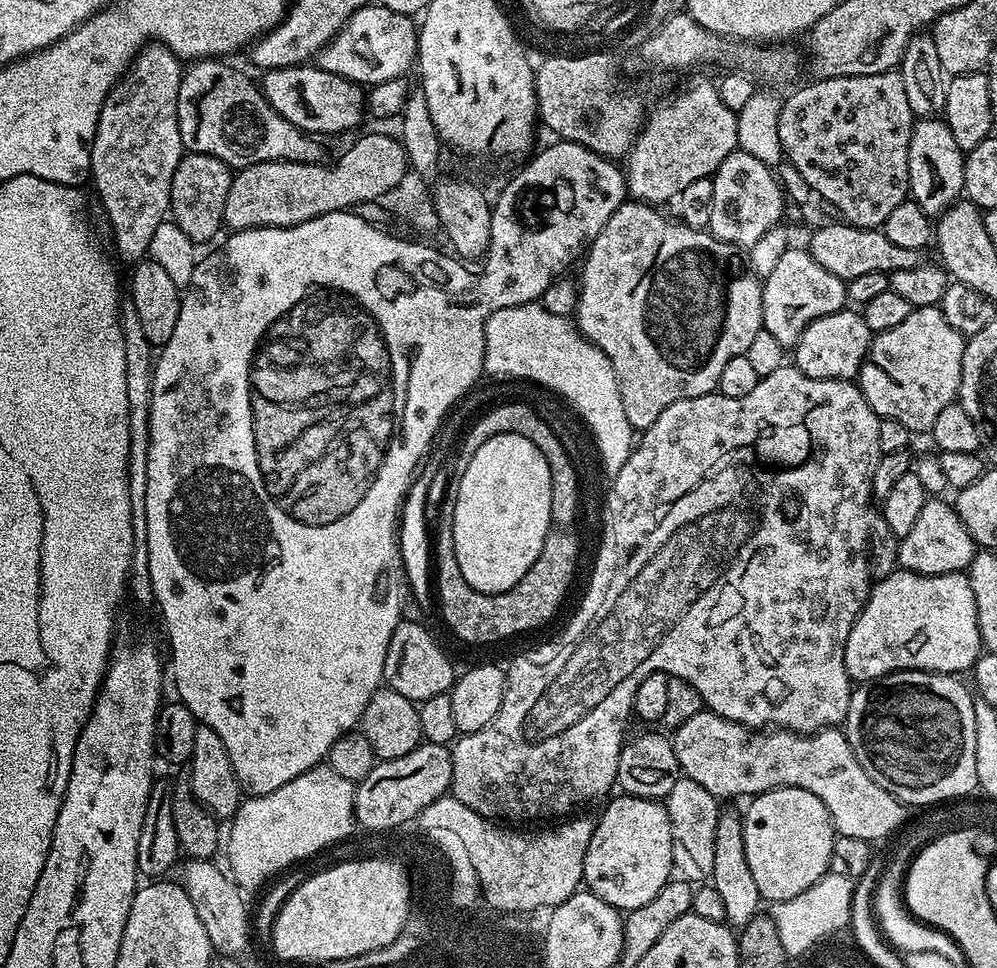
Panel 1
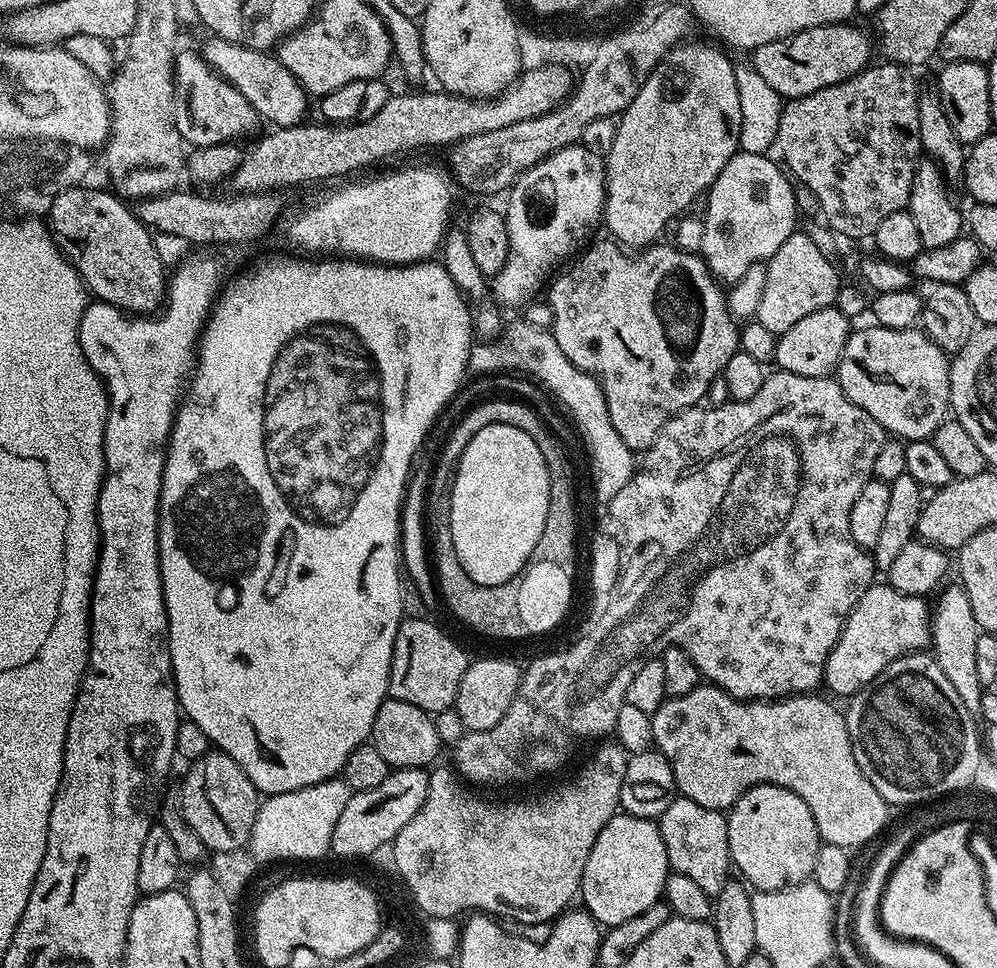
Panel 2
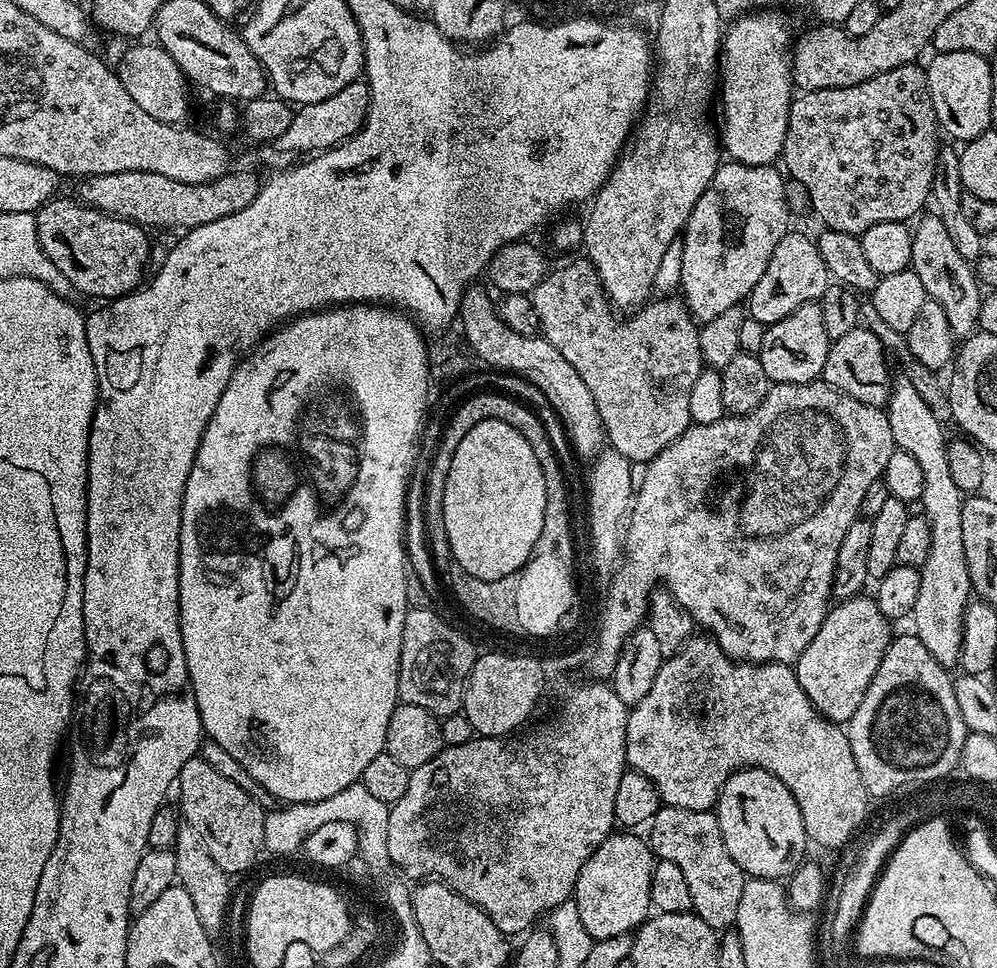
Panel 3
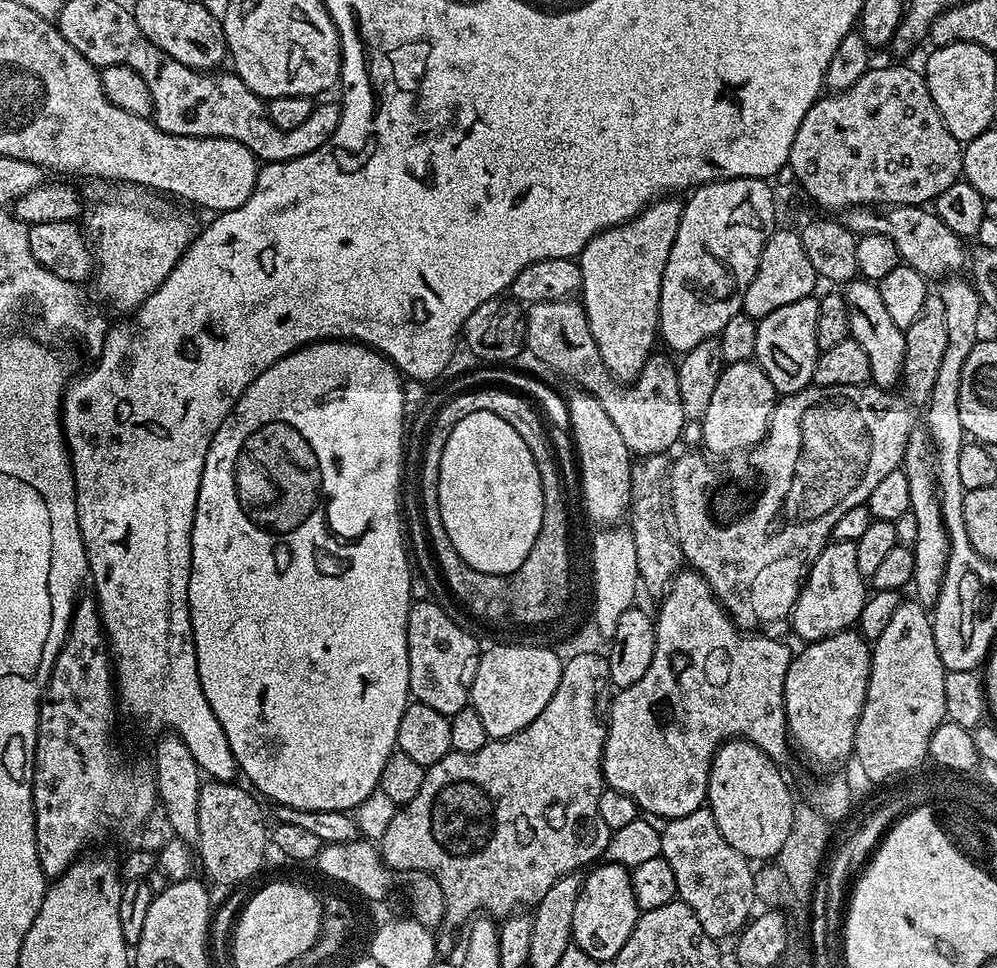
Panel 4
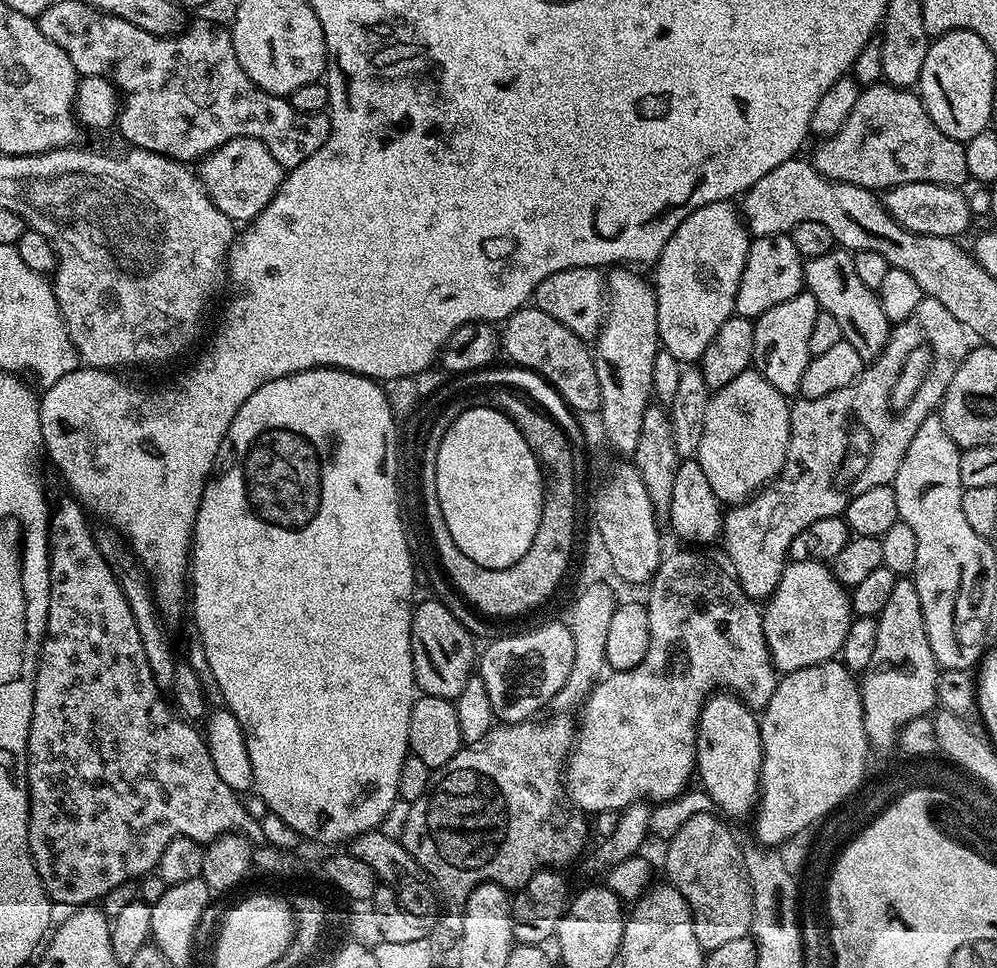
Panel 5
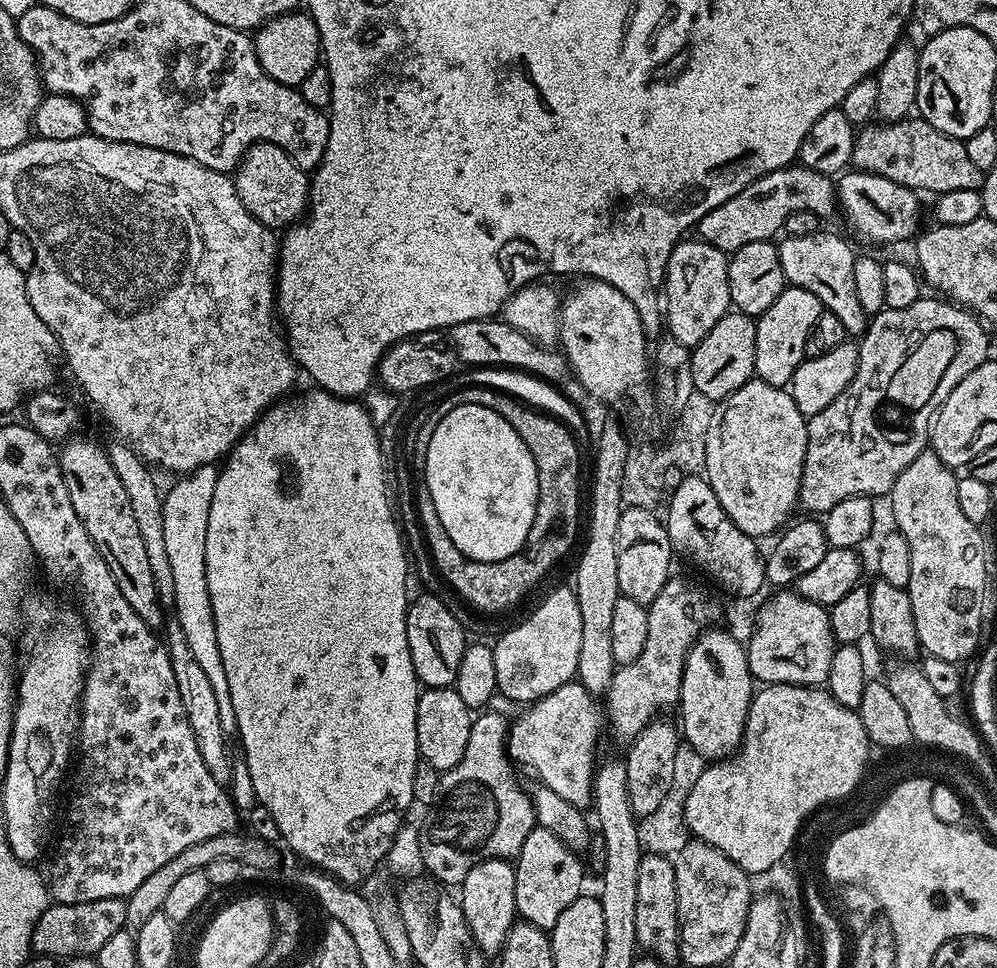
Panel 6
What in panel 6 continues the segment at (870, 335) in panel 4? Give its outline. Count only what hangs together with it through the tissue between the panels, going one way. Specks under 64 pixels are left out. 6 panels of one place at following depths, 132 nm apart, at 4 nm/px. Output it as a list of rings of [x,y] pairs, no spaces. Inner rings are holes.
[[[827,230],[805,236],[784,236],[781,241],[778,247],[785,281],[793,288],[810,290],[810,294],[818,298],[823,311],[838,314],[849,337],[863,337],[868,331],[870,316],[862,310],[862,302],[858,302],[858,293],[854,287],[854,262],[857,253],[852,252],[851,246],[842,237]]]

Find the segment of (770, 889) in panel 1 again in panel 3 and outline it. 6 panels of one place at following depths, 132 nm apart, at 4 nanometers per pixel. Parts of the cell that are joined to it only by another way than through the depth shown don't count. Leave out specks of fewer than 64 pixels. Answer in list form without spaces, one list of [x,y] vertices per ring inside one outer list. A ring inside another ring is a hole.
[[[761,768],[736,769],[722,786],[714,811],[722,830],[722,842],[745,877],[783,881],[805,859],[804,847],[809,847],[810,841],[802,822],[802,810],[798,810],[794,794],[774,774]]]

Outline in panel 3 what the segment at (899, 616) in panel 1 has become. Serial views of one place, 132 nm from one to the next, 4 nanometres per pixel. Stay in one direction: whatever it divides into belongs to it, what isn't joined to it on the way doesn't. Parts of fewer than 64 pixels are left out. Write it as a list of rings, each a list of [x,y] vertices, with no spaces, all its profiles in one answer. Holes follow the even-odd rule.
[[[871,595],[852,596],[829,607],[822,626],[818,626],[818,634],[814,634],[810,646],[802,650],[794,665],[798,686],[806,690],[806,698],[810,698],[810,702],[825,718],[844,726],[854,710],[858,710],[894,639],[894,632],[888,628],[891,628],[890,622],[882,610],[878,610]]]

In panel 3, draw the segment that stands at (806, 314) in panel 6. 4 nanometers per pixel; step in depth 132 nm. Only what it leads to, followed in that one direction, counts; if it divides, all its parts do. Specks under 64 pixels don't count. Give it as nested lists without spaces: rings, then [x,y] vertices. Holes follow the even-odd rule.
[[[819,303],[798,306],[794,314],[786,314],[782,322],[767,325],[758,353],[762,370],[772,384],[811,384],[823,373],[830,341],[822,327]]]

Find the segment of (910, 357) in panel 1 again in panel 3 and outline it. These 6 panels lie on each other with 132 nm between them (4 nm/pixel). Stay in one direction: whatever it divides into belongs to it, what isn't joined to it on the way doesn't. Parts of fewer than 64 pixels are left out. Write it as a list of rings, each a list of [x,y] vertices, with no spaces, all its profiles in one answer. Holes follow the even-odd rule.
[[[858,326],[850,330],[850,334],[842,334],[842,338],[829,343],[822,380],[858,402],[884,408],[892,395],[894,380],[891,375],[888,377],[888,360],[884,357],[883,342],[870,329],[864,327]]]

